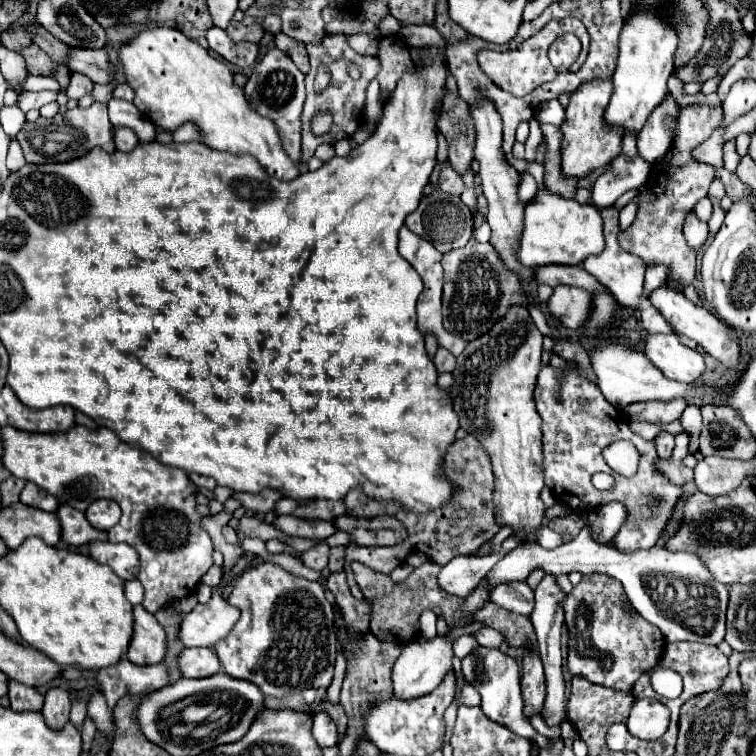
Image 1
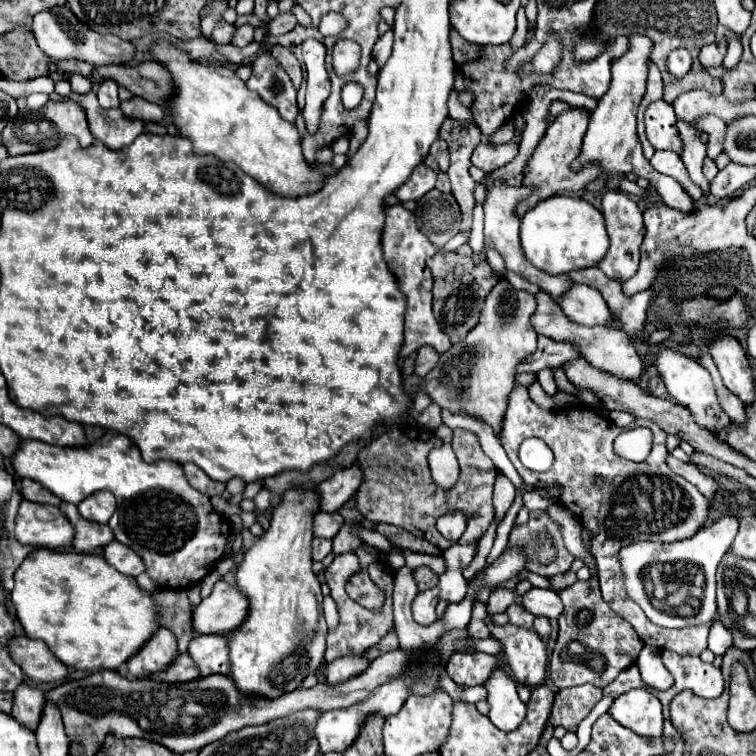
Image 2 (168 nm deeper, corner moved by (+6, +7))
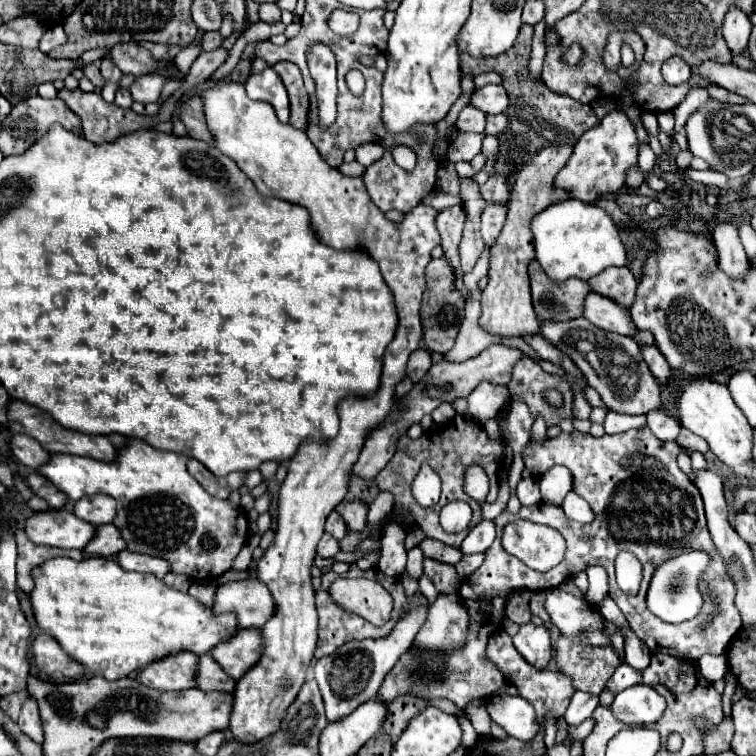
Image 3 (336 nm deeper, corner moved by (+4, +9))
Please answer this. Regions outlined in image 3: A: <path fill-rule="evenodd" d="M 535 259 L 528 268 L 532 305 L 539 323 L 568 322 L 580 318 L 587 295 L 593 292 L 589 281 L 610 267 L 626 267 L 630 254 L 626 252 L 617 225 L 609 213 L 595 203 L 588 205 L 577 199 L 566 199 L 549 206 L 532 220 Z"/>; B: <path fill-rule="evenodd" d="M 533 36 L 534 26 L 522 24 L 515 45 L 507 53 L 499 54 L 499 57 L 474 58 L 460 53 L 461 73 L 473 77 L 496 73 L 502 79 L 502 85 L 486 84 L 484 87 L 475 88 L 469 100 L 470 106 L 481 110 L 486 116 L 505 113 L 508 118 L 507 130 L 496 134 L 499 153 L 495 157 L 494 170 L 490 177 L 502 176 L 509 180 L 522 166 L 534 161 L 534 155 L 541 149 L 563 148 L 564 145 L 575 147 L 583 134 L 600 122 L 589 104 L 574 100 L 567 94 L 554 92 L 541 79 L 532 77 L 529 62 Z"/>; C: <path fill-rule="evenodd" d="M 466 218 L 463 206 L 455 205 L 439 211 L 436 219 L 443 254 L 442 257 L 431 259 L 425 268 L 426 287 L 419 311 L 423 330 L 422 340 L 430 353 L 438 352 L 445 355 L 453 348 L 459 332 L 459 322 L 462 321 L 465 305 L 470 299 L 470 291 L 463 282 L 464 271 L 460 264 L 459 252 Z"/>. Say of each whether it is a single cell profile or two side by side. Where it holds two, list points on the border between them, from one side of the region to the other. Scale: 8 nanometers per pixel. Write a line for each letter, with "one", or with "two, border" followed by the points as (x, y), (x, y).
A: two, border (536, 261), (557, 282), (565, 281), (571, 277), (587, 281)
B: two, border (502, 84), (508, 98), (505, 112)
C: two, border (442, 256), (453, 272), (454, 288), (466, 302)

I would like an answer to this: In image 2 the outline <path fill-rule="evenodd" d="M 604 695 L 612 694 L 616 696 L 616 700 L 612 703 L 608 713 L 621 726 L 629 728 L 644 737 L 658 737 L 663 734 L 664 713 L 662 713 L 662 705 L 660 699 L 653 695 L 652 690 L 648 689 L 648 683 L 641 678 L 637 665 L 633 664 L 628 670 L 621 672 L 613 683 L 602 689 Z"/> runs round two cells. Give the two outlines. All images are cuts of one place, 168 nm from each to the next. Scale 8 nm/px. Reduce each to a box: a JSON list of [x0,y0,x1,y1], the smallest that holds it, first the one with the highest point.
[[602,664,648,696],[608,689,663,737]]

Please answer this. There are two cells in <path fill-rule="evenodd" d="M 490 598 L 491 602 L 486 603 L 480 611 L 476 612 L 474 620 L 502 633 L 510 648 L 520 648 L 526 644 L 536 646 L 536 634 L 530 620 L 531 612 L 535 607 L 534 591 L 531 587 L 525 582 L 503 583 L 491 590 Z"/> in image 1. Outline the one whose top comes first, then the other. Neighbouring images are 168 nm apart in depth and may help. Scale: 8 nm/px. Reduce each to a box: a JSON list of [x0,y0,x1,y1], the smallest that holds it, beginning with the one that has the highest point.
[[490,582,535,617],[474,602,536,648]]

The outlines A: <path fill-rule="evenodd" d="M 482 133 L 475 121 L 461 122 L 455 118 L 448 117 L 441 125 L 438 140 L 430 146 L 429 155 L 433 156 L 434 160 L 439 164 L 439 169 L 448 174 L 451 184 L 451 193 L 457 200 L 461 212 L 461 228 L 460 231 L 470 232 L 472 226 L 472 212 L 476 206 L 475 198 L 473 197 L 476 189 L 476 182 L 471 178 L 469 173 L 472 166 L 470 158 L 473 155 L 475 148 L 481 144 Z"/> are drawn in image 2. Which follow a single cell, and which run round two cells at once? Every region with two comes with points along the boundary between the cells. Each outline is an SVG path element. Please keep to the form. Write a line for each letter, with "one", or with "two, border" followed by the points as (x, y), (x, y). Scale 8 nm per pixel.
A: two, border (439, 138), (447, 146), (449, 165), (446, 171)

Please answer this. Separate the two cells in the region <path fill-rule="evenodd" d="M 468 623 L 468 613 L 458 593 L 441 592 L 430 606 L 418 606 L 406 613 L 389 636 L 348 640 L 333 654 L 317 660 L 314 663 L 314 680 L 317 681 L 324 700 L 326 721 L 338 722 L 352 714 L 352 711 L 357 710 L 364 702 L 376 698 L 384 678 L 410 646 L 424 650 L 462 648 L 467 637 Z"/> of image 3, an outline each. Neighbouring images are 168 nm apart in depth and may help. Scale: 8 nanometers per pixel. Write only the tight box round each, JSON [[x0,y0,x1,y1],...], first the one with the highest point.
[[414,592,468,650],[314,606,428,723]]

